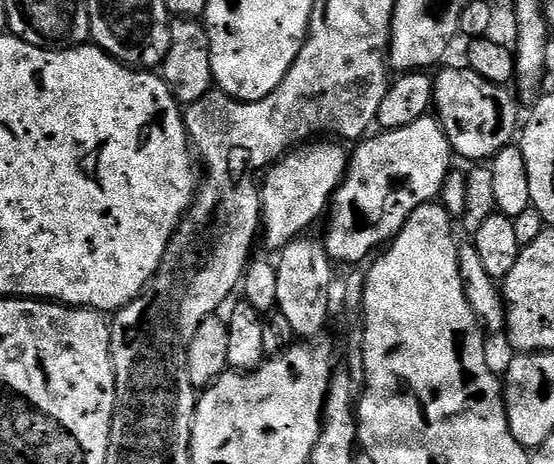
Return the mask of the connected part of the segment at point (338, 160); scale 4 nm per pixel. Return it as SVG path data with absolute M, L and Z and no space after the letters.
M323 142L296 147L262 177L261 236L274 250L282 250L290 240L300 239L306 233L303 231L328 211L331 196L347 174L348 149L339 142L319 143Z

